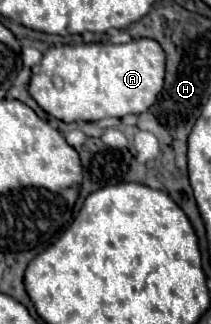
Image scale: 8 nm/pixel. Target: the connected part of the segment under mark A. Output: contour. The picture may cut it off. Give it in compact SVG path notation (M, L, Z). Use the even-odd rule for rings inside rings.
M77 35L58 37L60 41L50 46L42 56L40 66L36 66L32 72L28 92L46 114L62 122L78 122L78 120L98 122L102 118L122 118L126 114L142 114L154 104L156 94L162 90L164 84L164 50L156 40L132 39L128 44L85 43L82 40L80 43L75 43L75 36ZM52 74L64 78L64 90L56 90L50 84Z

